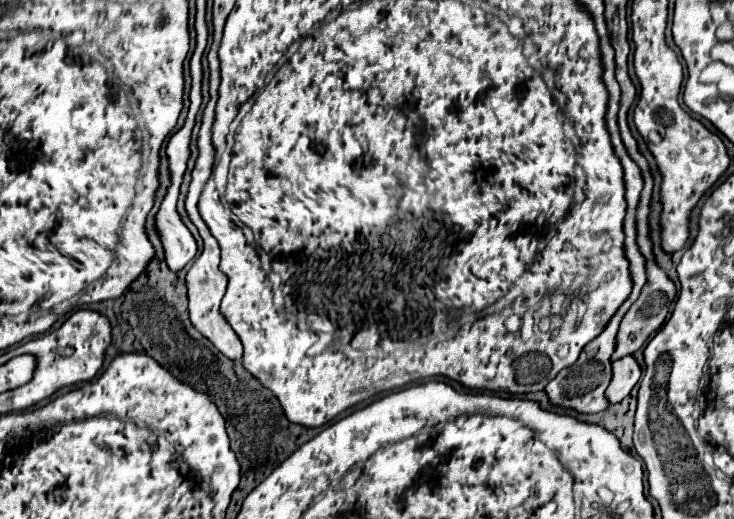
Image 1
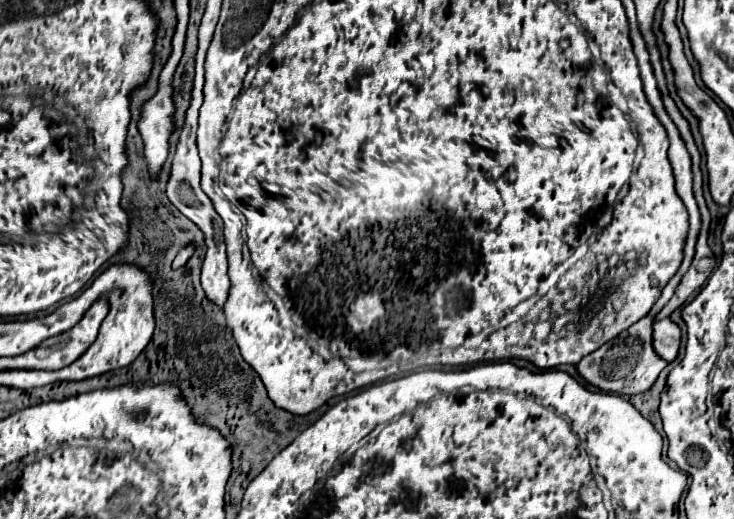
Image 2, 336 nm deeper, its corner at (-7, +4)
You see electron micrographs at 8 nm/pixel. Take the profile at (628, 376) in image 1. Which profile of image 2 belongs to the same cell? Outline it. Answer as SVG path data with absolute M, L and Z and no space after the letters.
M670 318L658 320L654 324L656 352L660 352L660 356L664 356L664 360L672 362L676 358L678 348L680 348L680 338L682 338L682 332L680 332L678 324L674 324Z

